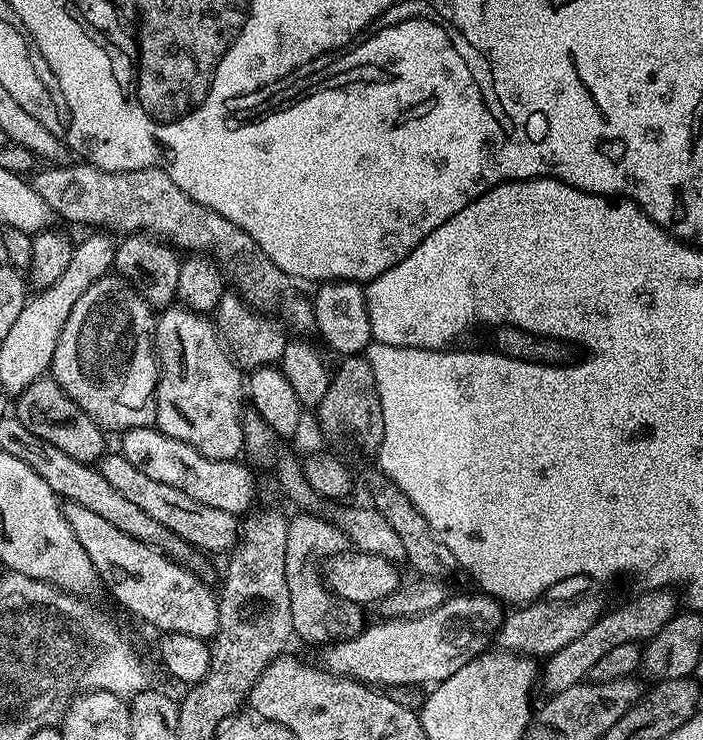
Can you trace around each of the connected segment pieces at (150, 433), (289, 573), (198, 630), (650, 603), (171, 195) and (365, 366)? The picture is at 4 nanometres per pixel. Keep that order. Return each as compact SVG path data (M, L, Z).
M155 426L127 429L119 440L118 448L124 457L138 466L142 474L154 478L154 482L166 482L166 486L175 486L177 490L190 494L190 498L195 498L206 506L226 510L237 517L247 513L255 505L252 503L256 500L256 480L252 477L251 470L240 464L239 459L206 458L206 454L194 450L194 446L172 438Z
M301 511L292 516L286 530L286 586L290 586L290 618L292 631L297 637L312 644L327 645L337 640L357 636L366 626L365 609L359 604L337 596L322 583L321 573L312 563L323 561L339 552L349 551L348 535L333 524L327 515Z
M71 502L63 505L66 522L70 522L70 530L74 530L74 538L82 542L82 550L90 554L90 562L94 562L97 577L106 587L112 591L113 596L120 602L121 606L128 612L133 612L140 620L145 620L148 624L153 624L157 628L157 633L178 632L180 634L190 634L199 640L208 640L215 637L220 629L220 601L217 593L212 592L199 580L197 573L191 567L176 563L168 556L163 556L157 548L151 548L149 544L144 544L138 538L118 530L118 526L106 522L106 518L94 514L86 506L80 506Z
M668 586L643 591L622 601L617 608L612 608L609 612L607 609L596 619L594 626L586 630L586 634L574 638L570 646L562 646L562 650L543 661L538 680L541 685L544 683L545 693L561 692L566 690L566 686L581 683L594 662L598 662L598 658L603 658L609 650L614 650L614 646L622 646L622 642L646 642L651 636L658 634L658 630L662 630L666 622L670 622L670 618L678 611L676 596L672 593L675 591Z
M72 162L65 166L41 167L31 177L30 183L42 198L46 198L59 219L61 216L72 224L96 224L92 226L107 228L113 233L147 234L185 253L207 254L219 264L225 281L239 291L247 304L257 310L275 310L293 333L308 334L315 329L312 300L296 296L292 289L293 277L278 270L246 230L222 218L218 210L210 210L202 206L202 202L194 202L194 198L190 198L190 194L186 194L170 174L157 168L111 172L97 168L95 164Z
M364 354L343 357L339 363L332 372L330 390L326 390L326 398L322 398L318 409L320 424L328 432L345 431L350 436L357 436L364 448L379 449L384 437L384 423L374 366L370 366L367 355Z

